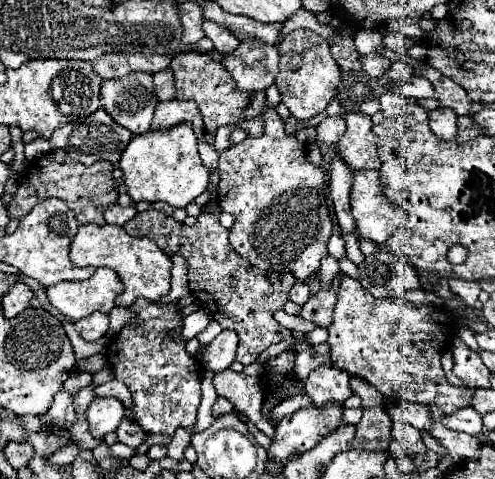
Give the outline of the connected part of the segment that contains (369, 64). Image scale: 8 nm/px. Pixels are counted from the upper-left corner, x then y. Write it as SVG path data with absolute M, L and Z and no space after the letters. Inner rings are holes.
M366 55L362 57L362 65L364 65L364 71L368 77L372 79L382 79L386 75L386 69L390 67L390 59L386 57L376 57L376 55Z

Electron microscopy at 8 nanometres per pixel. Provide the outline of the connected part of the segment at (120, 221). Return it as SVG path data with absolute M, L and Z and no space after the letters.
M114 203L114 205L110 205L110 207L106 209L104 219L106 219L106 223L110 223L110 225L124 225L124 223L130 221L134 215L136 215L136 207L134 207L134 205L122 207L122 205Z

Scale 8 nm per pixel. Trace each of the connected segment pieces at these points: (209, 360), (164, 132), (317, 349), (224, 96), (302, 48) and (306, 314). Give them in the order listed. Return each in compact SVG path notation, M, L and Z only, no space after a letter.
M224 329L210 345L204 347L204 353L202 353L204 363L202 365L214 373L228 369L234 361L236 345L238 345L238 335L234 331Z
M190 123L170 129L152 129L146 135L134 135L124 149L118 167L122 169L128 195L138 201L166 201L172 207L186 207L208 187L208 169L198 153L198 139Z
M328 343L310 345L306 351L300 351L296 355L294 373L298 375L298 381L306 381L310 371L314 371L314 369L318 369L322 365L334 365L332 359L330 359L330 347L328 347Z
M188 51L188 53L180 53L174 57L172 71L174 71L174 81L176 81L176 99L196 101L202 113L202 119L204 119L206 133L216 133L216 129L222 125L236 125L238 121L242 121L242 111L248 105L250 93L238 91L234 87L232 75L224 71L220 61L212 59L206 53Z
M296 29L288 33L280 41L278 51L280 51L280 73L276 75L276 87L280 91L280 99L296 119L308 121L314 115L322 113L330 105L330 101L336 99L336 95L340 93L342 87L340 67L330 55L328 41L316 35L314 31Z
M336 273L330 287L324 287L318 293L310 295L310 299L302 305L302 313L300 313L306 321L316 323L318 327L330 327L334 303L336 303L336 291L338 291L338 283L342 277L344 273Z

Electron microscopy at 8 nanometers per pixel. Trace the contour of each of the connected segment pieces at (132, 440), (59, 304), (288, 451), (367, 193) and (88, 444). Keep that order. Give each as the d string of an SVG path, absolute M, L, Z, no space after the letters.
M124 419L118 425L116 435L118 435L118 441L120 443L124 443L124 445L128 445L132 449L136 449L138 445L142 445L142 441L144 441L144 429L140 429L138 423L134 423L130 419Z
M98 267L86 281L62 281L54 287L46 287L46 295L62 315L78 321L94 311L110 313L116 305L114 299L122 289L124 287L114 271Z
M308 407L276 423L276 433L268 447L268 461L286 463L294 453L310 451L326 435L342 425L344 407Z
M354 171L350 205L352 205L352 215L354 215L354 221L356 221L358 235L362 239L370 239L378 245L388 241L406 223L406 213L400 207L394 207L394 203L390 203L384 197L378 171Z
M78 417L76 423L70 429L70 439L72 443L76 443L80 449L94 449L98 443L102 443L104 439L94 439L92 435L88 435L88 423L84 417Z

